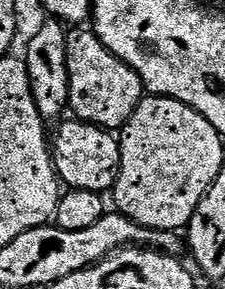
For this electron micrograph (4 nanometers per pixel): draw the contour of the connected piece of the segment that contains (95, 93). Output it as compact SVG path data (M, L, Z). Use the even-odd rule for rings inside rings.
M75 28L67 35L69 64L69 110L78 121L99 126L102 130L122 131L145 97L141 76L122 62L91 28ZM87 29L87 30L83 30ZM75 113L75 114L74 114Z

